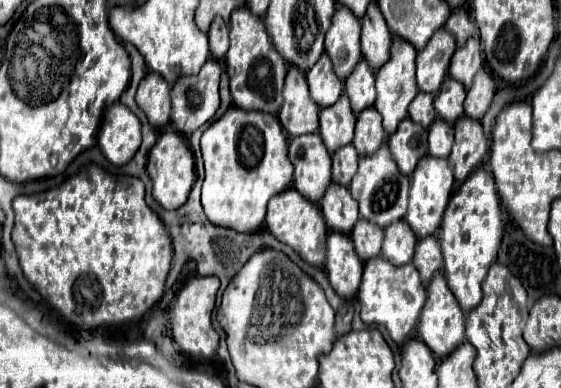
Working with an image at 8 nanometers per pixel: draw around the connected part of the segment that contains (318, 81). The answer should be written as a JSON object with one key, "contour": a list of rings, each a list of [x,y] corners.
{"contour":[[[323,52],[321,58],[317,60],[317,64],[307,72],[307,82],[309,82],[313,100],[317,100],[317,104],[321,104],[321,108],[335,104],[343,92],[343,82],[335,74],[327,52]]]}

